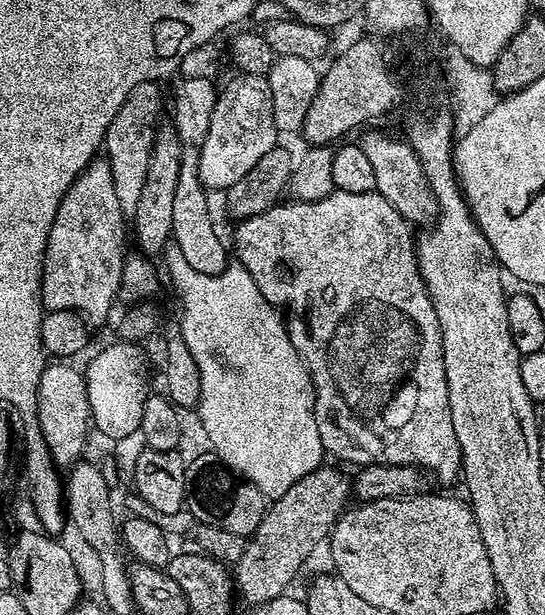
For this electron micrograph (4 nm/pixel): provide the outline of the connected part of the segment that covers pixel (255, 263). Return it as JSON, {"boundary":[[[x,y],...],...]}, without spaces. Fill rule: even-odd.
{"boundary":[[[365,190],[361,194],[349,194],[348,192],[334,191],[329,193],[325,198],[320,200],[295,200],[288,202],[280,202],[274,208],[265,210],[265,214],[257,214],[250,216],[248,220],[238,221],[235,228],[235,252],[233,248],[233,256],[238,263],[243,265],[245,270],[249,270],[249,274],[253,278],[253,282],[257,282],[257,290],[261,290],[261,294],[275,308],[286,313],[287,333],[293,342],[293,346],[297,350],[297,354],[303,359],[303,365],[309,370],[311,381],[315,387],[315,417],[317,418],[317,434],[321,434],[321,442],[323,443],[324,453],[336,456],[339,460],[348,460],[354,466],[366,466],[368,464],[396,464],[397,466],[413,466],[421,468],[424,472],[435,476],[443,484],[451,484],[454,480],[460,479],[463,471],[463,454],[461,446],[457,442],[457,433],[453,430],[453,414],[449,414],[449,394],[447,393],[447,383],[445,382],[445,358],[443,357],[443,339],[441,338],[441,326],[437,322],[437,310],[433,310],[433,302],[427,293],[425,282],[421,278],[421,270],[419,269],[419,259],[415,253],[417,247],[416,237],[411,237],[413,232],[412,225],[407,223],[405,218],[401,218],[401,214],[397,214],[397,210],[393,210],[393,206],[389,206],[389,202],[385,202],[385,198],[381,198],[381,194],[374,190]]]}

